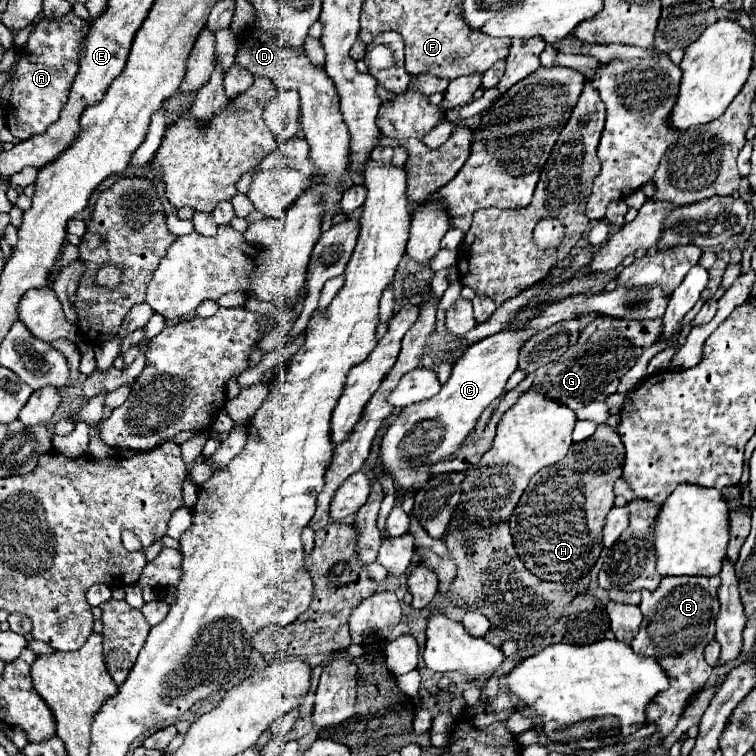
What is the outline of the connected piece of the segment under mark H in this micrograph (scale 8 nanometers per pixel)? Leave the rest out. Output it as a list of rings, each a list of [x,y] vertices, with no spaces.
[[[600,424],[592,438],[572,444],[562,462],[534,474],[510,518],[518,556],[528,558],[538,554],[538,560],[522,560],[534,576],[546,582],[570,584],[592,570],[602,552],[600,534],[606,514],[614,506],[612,486],[622,476],[622,464],[624,444],[620,436],[606,424]]]

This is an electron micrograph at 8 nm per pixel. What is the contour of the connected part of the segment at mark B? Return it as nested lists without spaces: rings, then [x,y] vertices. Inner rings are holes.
[[[666,576],[662,578],[658,590],[642,592],[640,610],[644,614],[644,620],[630,646],[636,654],[654,656],[670,674],[670,688],[664,690],[664,694],[658,694],[652,706],[648,706],[648,724],[656,724],[660,732],[644,740],[644,752],[650,748],[650,744],[666,738],[676,728],[690,698],[702,690],[712,674],[712,668],[704,660],[704,648],[714,638],[716,630],[714,624],[720,610],[718,588],[718,576]]]

